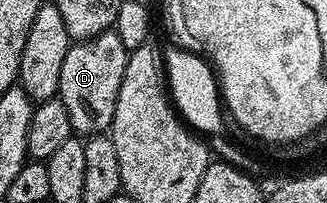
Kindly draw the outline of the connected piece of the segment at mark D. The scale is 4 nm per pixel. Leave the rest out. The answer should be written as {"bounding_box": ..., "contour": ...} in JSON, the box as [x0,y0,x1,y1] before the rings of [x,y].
{"bounding_box":[58,30,129,137],"contour":[[[114,30],[98,32],[86,40],[69,43],[68,53],[62,62],[58,99],[69,111],[70,126],[77,137],[99,136],[111,129],[129,51],[129,48],[122,46],[122,38],[118,38]]]}

